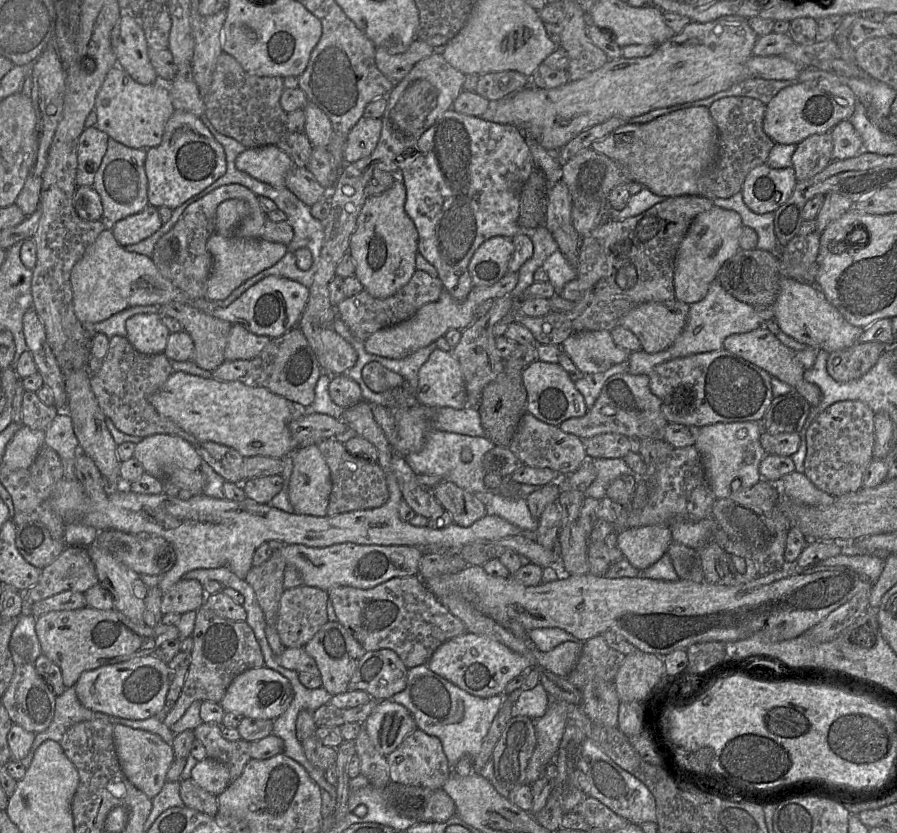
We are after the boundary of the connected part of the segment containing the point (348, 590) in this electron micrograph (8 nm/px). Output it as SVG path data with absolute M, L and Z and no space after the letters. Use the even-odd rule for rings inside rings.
M418 575L395 577L370 589L338 586L327 593L338 622L365 651L392 650L408 669L426 664L440 645L467 632L464 623L440 603Z

